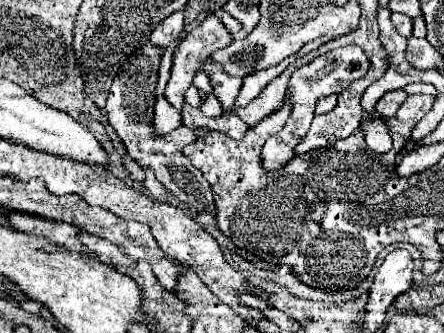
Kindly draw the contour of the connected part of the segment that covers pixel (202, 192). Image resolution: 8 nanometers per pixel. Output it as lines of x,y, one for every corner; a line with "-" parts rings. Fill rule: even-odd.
147,40
147,44
143,46
143,50
137,50
125,64
123,68
117,72
111,90
107,94
107,104
105,104
105,112
107,112
107,120
109,124
115,128
117,136
123,140
127,154
139,162
141,166
151,166
155,170
157,180
181,202
185,202
189,208
195,210
213,210
213,194
211,194
211,186
209,182
203,178
201,170
193,168
189,158
185,158
183,154
183,146
191,144
195,140
195,130
187,128
187,126
179,126
177,130
169,132
169,134
157,134
153,130
153,106
155,106
155,88
157,94
163,94
165,84
169,80
169,70
171,70
171,60
173,60
173,50
177,44
169,46
163,52
163,60
161,60
161,50
157,50
155,46
151,46
151,42

